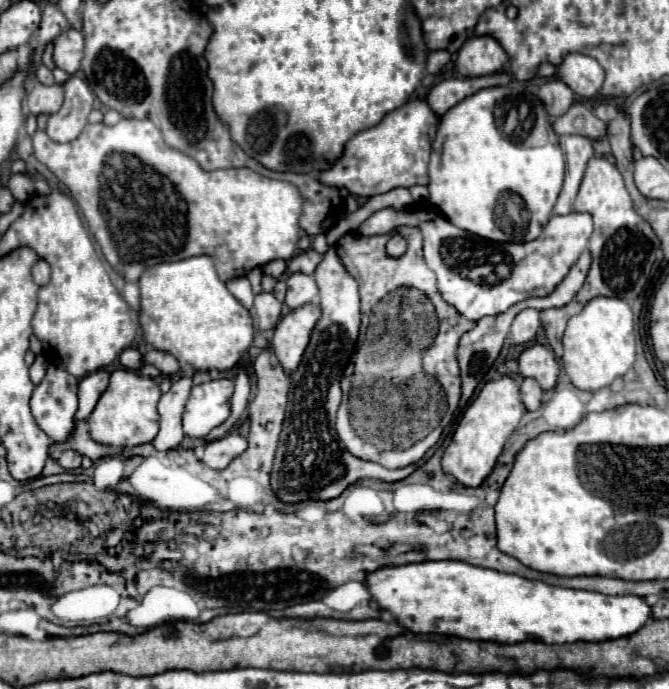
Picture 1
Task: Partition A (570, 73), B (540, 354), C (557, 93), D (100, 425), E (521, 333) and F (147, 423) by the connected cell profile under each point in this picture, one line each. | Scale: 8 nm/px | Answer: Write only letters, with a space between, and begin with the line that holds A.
A
B
C
D F
E

